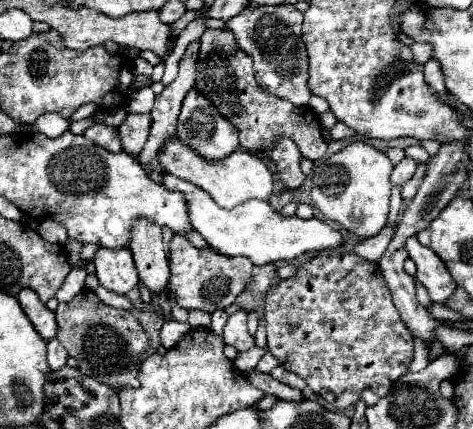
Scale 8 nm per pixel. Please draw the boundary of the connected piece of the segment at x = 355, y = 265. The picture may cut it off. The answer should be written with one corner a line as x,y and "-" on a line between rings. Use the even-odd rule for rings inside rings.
323,251
311,261
301,263
295,275
279,281
279,285
273,285
265,293
263,319
269,353
277,357
285,371
303,377
313,393
337,409
347,409
357,401
365,401
369,407
375,405
389,393
389,387
409,371
409,363
415,355
413,337
405,323
401,323
381,267
355,253

